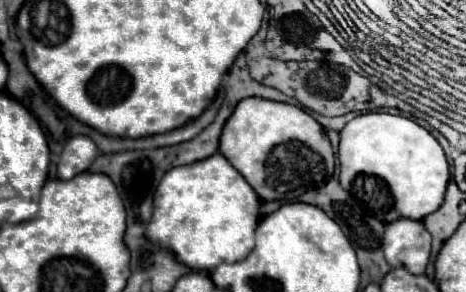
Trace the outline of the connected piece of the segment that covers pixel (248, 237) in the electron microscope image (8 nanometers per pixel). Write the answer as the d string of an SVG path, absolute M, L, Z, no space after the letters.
M216 152L204 160L166 172L160 182L160 190L156 190L156 210L152 214L152 222L148 224L148 238L160 242L160 246L170 250L188 268L210 272L220 262L238 262L250 254L254 246L254 230L260 218L258 208L260 198L252 186L248 186L244 176L220 152Z

